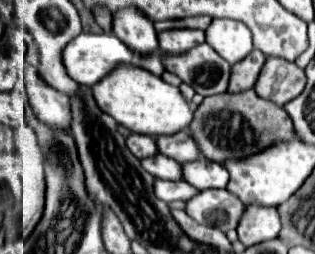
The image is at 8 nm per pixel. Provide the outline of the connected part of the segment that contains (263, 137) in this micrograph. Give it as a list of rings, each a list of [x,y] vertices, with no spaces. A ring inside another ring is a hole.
[[[254,90],[238,92],[238,94],[216,94],[204,98],[204,102],[194,112],[194,122],[190,124],[190,134],[198,140],[202,154],[212,162],[226,160],[242,160],[254,156],[276,142],[294,140],[294,124],[284,108],[274,104],[272,100],[260,98]]]

